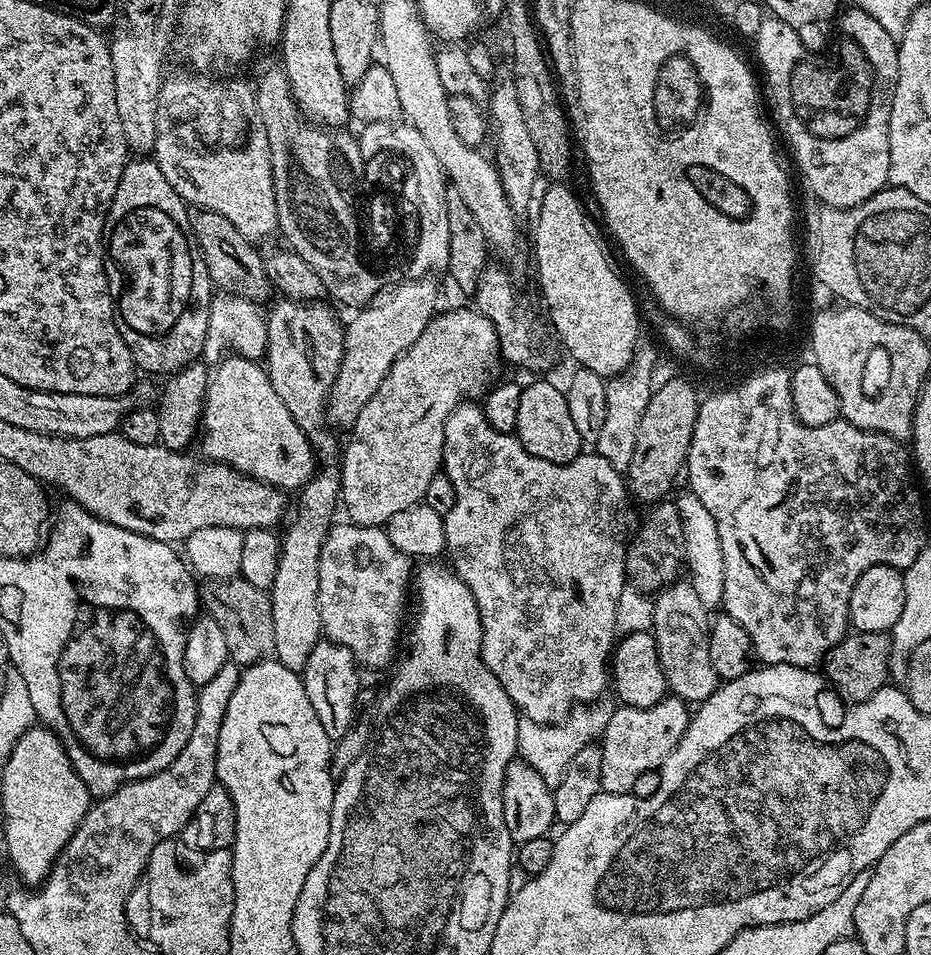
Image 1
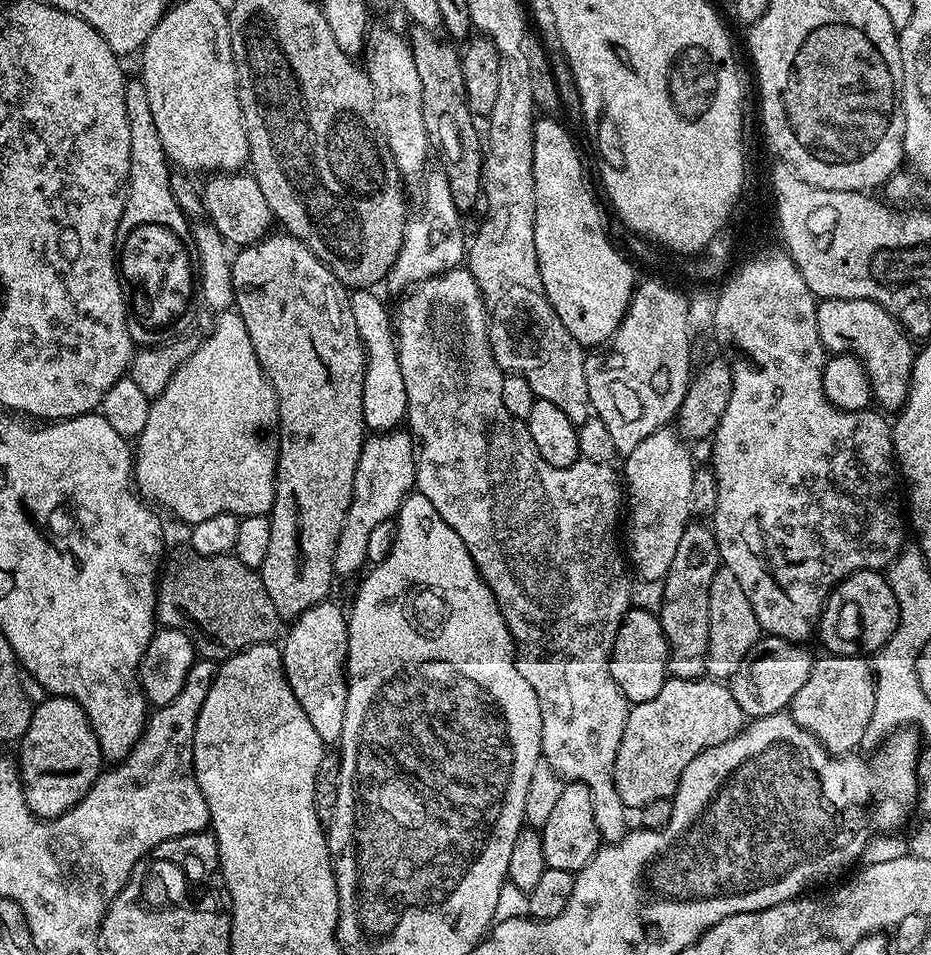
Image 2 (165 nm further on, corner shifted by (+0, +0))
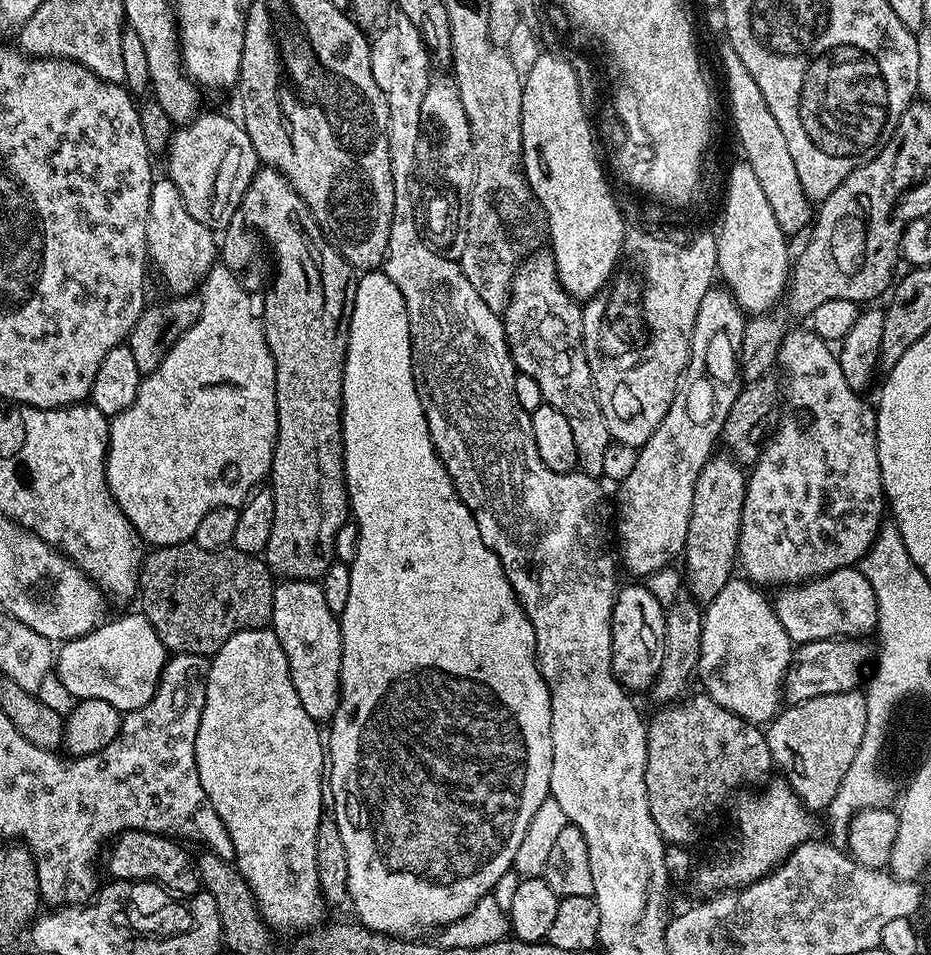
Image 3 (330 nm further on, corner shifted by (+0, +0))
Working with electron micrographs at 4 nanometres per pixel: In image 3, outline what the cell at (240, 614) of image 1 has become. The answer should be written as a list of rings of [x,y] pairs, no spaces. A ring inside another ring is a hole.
[[[194,542],[171,544],[156,548],[145,555],[140,565],[138,601],[142,615],[158,634],[169,653],[185,652],[211,658],[234,634],[251,628],[263,628],[272,619],[272,590],[274,577],[259,555],[243,552],[231,546],[211,552]]]

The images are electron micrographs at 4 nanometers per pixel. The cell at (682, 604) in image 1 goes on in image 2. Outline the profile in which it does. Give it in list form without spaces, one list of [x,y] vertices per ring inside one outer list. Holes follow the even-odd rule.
[[[689,523],[678,541],[674,562],[670,562],[670,570],[664,575],[662,606],[658,613],[668,643],[668,670],[672,676],[683,680],[699,680],[705,675],[710,638],[708,587],[721,566],[718,542],[711,527],[707,523]]]

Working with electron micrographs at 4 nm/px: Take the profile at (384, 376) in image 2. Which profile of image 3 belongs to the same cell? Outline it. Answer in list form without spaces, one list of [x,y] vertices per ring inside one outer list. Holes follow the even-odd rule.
[[[368,270],[356,281],[356,293],[352,303],[352,313],[348,323],[348,345],[344,359],[344,381],[342,382],[342,406],[340,407],[340,425],[342,426],[342,442],[344,443],[344,481],[348,487],[348,503],[350,516],[355,521],[357,530],[356,556],[350,563],[350,598],[346,598],[346,610],[339,613],[340,633],[342,634],[342,670],[340,671],[340,705],[331,718],[332,733],[326,736],[326,784],[330,789],[330,808],[338,826],[338,834],[342,834],[342,846],[346,846],[346,870],[348,871],[348,900],[356,911],[355,919],[372,932],[380,932],[384,936],[412,938],[423,928],[439,929],[462,918],[478,901],[491,893],[498,878],[515,865],[518,846],[522,846],[522,838],[526,838],[526,830],[538,811],[542,802],[550,799],[550,762],[552,747],[550,746],[550,690],[540,673],[540,663],[536,661],[536,639],[534,626],[524,612],[524,607],[516,599],[514,590],[502,570],[502,562],[486,542],[482,542],[482,534],[478,531],[478,522],[474,522],[474,514],[458,498],[454,490],[454,482],[436,452],[434,442],[428,433],[426,414],[422,410],[422,402],[418,398],[418,390],[414,386],[412,373],[412,343],[410,342],[410,322],[406,318],[406,306],[402,298],[402,290],[390,282],[390,278],[382,270]]]

